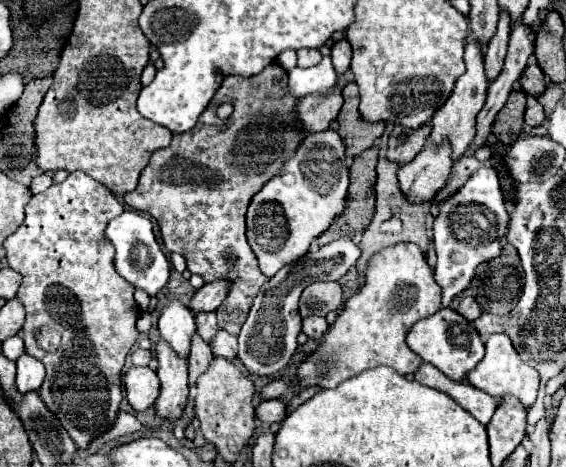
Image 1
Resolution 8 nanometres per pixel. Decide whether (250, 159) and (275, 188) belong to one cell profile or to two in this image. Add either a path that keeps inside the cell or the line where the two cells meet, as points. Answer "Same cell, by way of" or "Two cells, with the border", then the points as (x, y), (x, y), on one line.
Two cells, with the border (246, 234), (246, 213), (251, 198), (261, 190), (267, 180), (270, 180), (280, 172), (285, 160), (292, 156), (293, 150), (305, 139)

